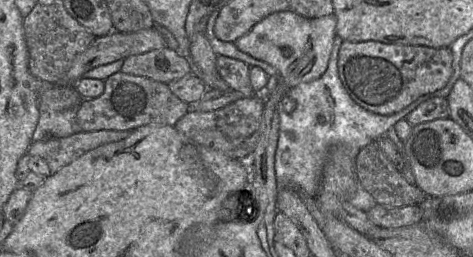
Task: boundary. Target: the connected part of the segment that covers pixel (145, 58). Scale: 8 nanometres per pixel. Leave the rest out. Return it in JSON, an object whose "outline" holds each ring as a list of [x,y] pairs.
{"outline":[[[167,47],[124,58],[121,72],[168,84],[191,74],[188,61]]]}

